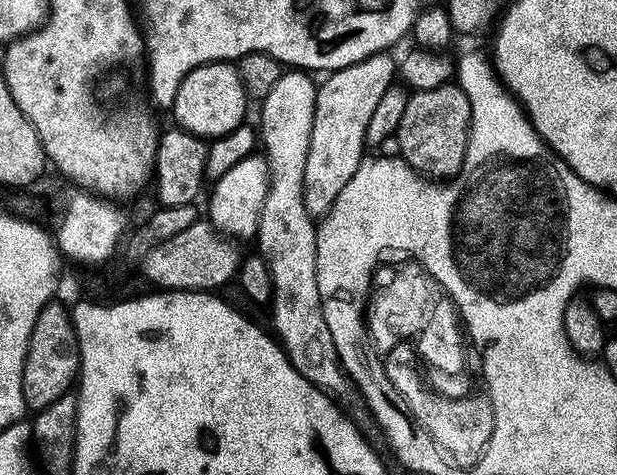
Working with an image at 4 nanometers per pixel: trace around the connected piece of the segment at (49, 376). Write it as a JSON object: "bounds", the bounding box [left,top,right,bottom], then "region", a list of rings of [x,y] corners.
{"bounds":[22,300,81,412],"region":[[[52,300],[41,310],[37,322],[33,326],[30,337],[29,352],[22,375],[22,388],[27,405],[31,411],[37,412],[48,404],[54,403],[61,395],[66,394],[77,381],[81,369],[81,354],[73,322],[70,320],[67,307]]]}

